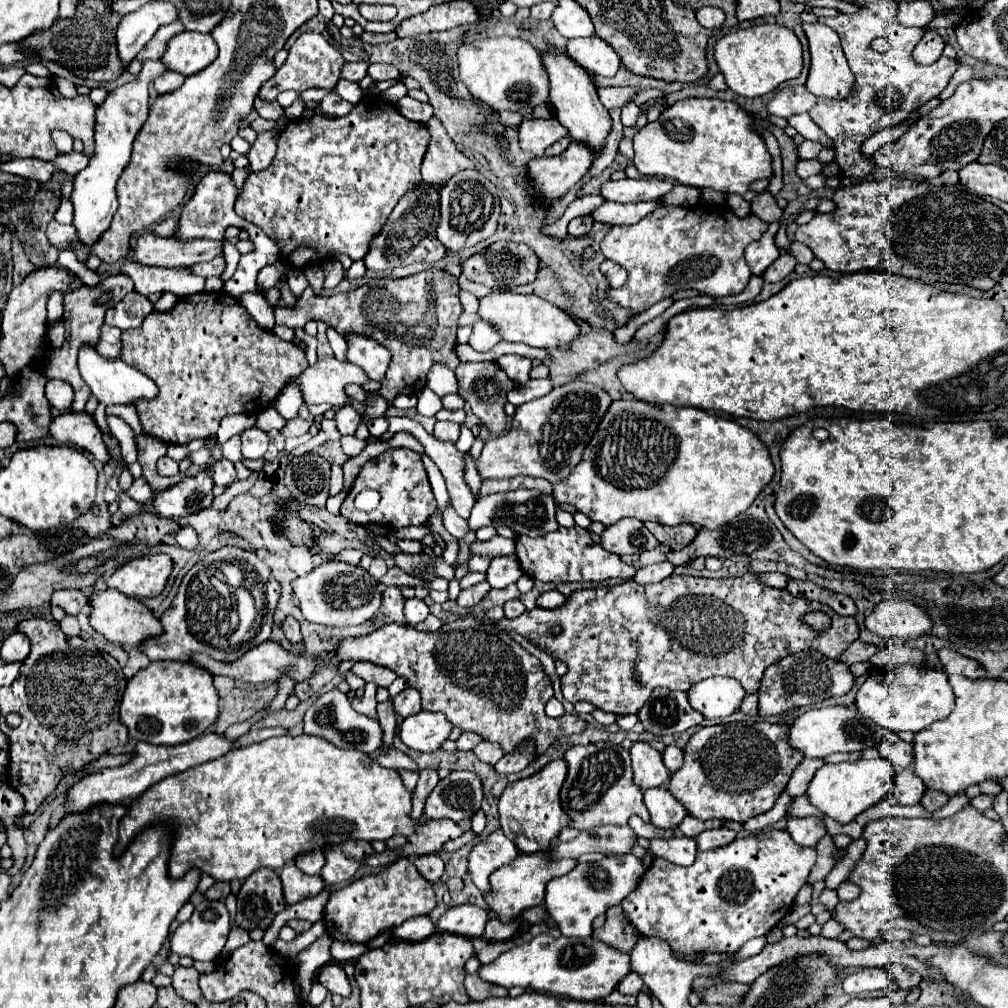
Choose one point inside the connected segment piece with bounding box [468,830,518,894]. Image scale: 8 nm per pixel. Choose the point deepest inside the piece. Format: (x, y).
(496, 850)

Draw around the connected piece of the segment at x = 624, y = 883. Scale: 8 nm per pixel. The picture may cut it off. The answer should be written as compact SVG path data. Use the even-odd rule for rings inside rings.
M634 854L606 856L600 862L578 864L570 874L548 882L544 904L564 936L578 936L578 938L590 936L592 920L604 914L610 906L620 904L630 892L634 892L644 874L646 874L646 864Z

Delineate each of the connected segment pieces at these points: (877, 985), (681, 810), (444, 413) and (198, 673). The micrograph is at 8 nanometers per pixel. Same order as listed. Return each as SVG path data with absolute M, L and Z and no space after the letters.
M864 968L856 974L850 974L842 980L842 988L846 994L862 994L862 992L880 992L880 990L898 990L898 984L890 978L884 968Z
M666 786L650 788L644 792L644 804L658 828L676 828L686 816L686 808L668 792Z
M440 410L436 414L436 420L448 420L448 422L456 422L462 424L464 422L464 410Z
M160 660L150 662L132 680L128 680L120 720L128 726L130 736L150 744L184 744L204 734L218 718L220 696L212 684L210 670L192 662Z

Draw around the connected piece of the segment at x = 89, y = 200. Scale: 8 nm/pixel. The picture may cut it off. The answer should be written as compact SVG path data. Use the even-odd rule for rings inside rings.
M146 60L142 64L142 70L138 78L130 84L124 84L110 92L102 106L96 110L96 148L90 164L76 174L74 180L74 192L72 192L72 204L74 204L74 226L86 244L96 242L96 238L110 226L110 220L114 216L114 210L118 208L118 196L116 196L116 182L124 168L130 162L132 156L132 144L142 130L144 122L148 120L148 86L154 78L168 72L166 64L160 60Z

